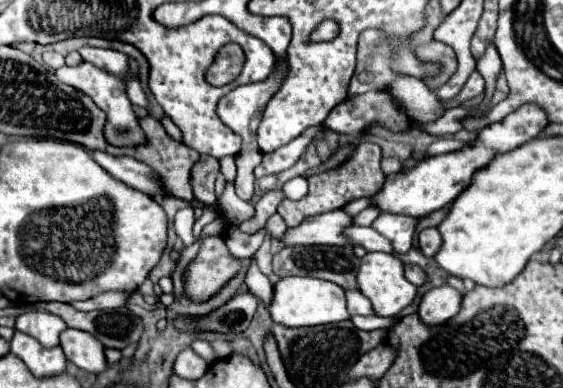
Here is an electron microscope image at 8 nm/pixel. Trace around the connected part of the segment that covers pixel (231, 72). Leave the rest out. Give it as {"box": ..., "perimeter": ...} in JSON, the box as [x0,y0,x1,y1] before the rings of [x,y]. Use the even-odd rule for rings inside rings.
{"box":[207,43,245,85],"perimeter":[[[235,43],[223,45],[217,51],[211,67],[207,69],[207,81],[211,85],[227,85],[227,83],[231,83],[241,73],[243,61],[245,61],[245,57],[243,57],[243,51],[241,51],[239,45],[235,45]]]}

